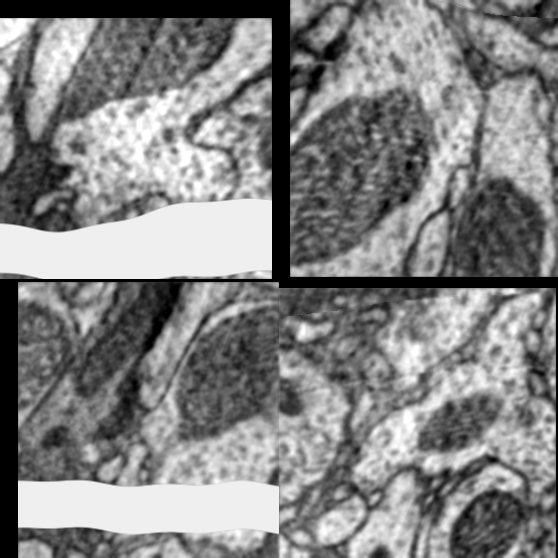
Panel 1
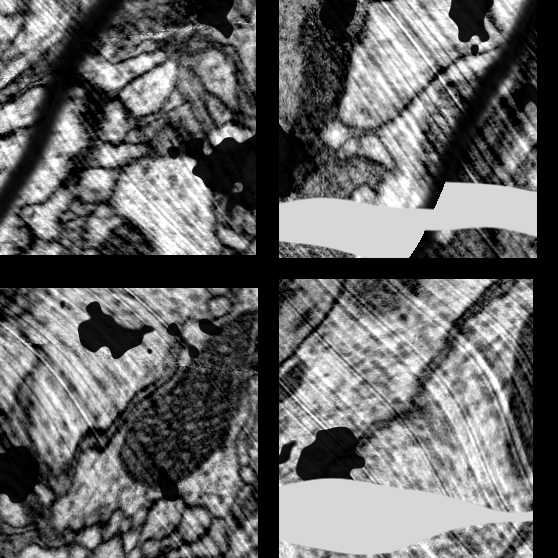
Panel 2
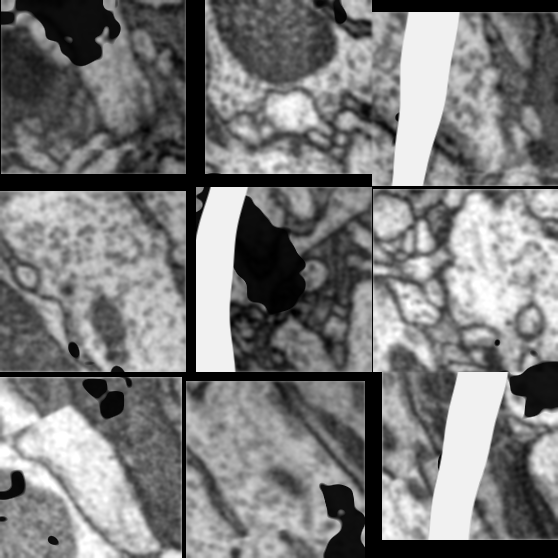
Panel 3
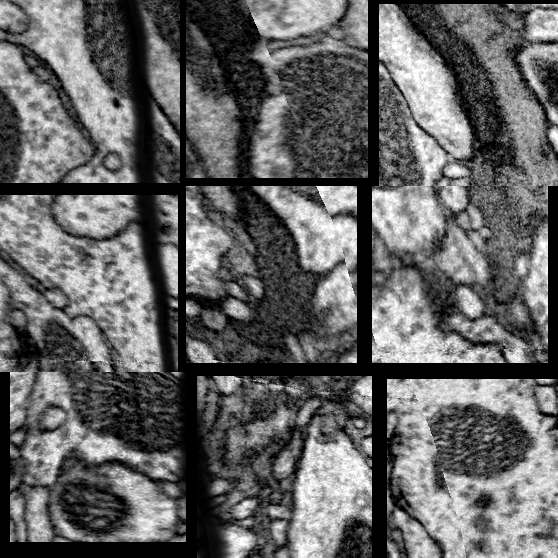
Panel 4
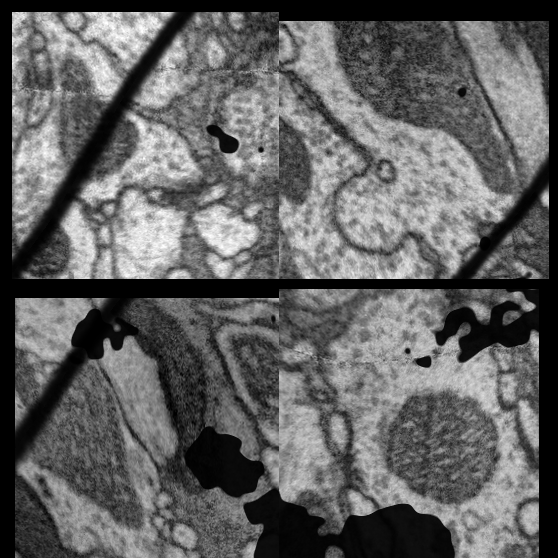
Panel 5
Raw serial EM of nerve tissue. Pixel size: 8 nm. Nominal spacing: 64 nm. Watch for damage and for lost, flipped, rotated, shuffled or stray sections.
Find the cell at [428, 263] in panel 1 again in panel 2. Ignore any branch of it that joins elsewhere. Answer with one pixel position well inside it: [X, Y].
[42, 219]

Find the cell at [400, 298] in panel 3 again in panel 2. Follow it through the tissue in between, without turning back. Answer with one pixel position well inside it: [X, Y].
[96, 181]

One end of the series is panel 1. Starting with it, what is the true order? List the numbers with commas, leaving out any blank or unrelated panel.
1, 5, 4, 2, 3

